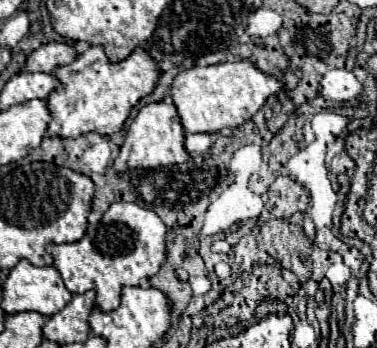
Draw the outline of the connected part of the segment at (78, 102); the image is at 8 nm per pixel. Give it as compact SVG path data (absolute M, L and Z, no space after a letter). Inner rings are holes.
M93 45L85 53L81 53L71 65L55 69L55 75L61 85L47 97L49 111L53 115L49 131L55 137L75 139L91 131L99 135L113 135L115 131L121 131L125 119L139 103L139 99L153 93L159 83L161 71L157 67L157 61L141 47L135 47L127 59L111 63L103 47Z

